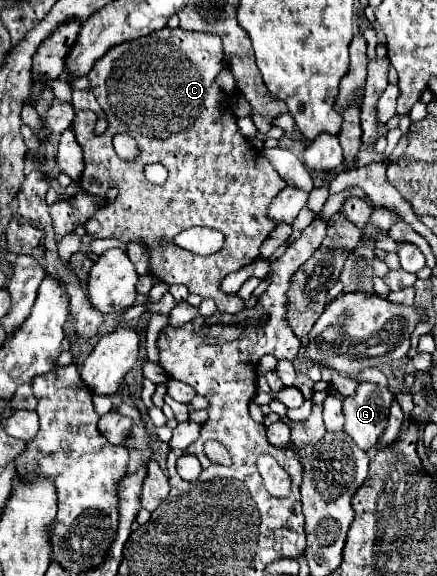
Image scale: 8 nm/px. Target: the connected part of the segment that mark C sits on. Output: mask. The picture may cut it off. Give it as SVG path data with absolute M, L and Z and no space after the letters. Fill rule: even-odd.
M165 26L145 38L117 44L103 58L99 58L93 70L87 74L91 90L109 120L107 130L103 134L95 134L93 130L97 114L91 110L81 110L75 116L73 132L85 156L85 170L81 176L83 190L97 198L103 198L107 188L117 188L119 192L115 202L103 206L99 212L95 212L91 220L87 220L87 232L93 238L117 238L121 242L141 240L149 244L153 248L151 274L155 274L165 284L185 284L191 294L211 298L219 312L237 314L239 310L243 310L243 302L235 294L221 292L219 282L227 274L251 264L259 256L263 240L273 230L273 222L267 220L265 210L271 204L273 196L277 196L287 184L269 164L269 160L245 142L243 134L235 126L235 114L231 110L223 110L223 90L215 84L215 76L221 68L223 48L217 34ZM119 132L129 134L137 142L139 152L135 160L123 160L117 156L111 140ZM151 162L161 162L169 170L169 180L165 184L157 186L145 180L143 168ZM191 226L209 226L223 232L223 248L209 256L197 256L179 246L153 246L161 240L173 240L173 236Z

